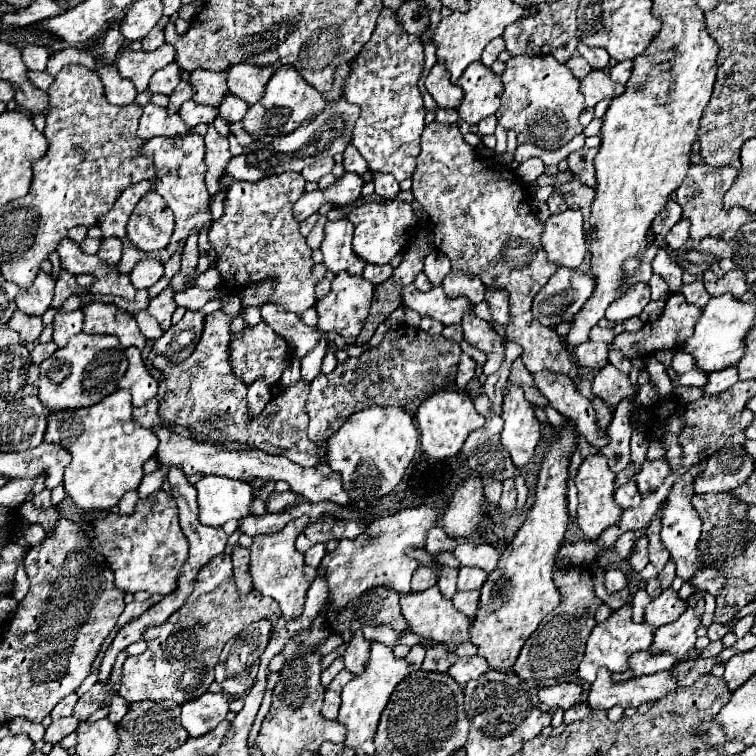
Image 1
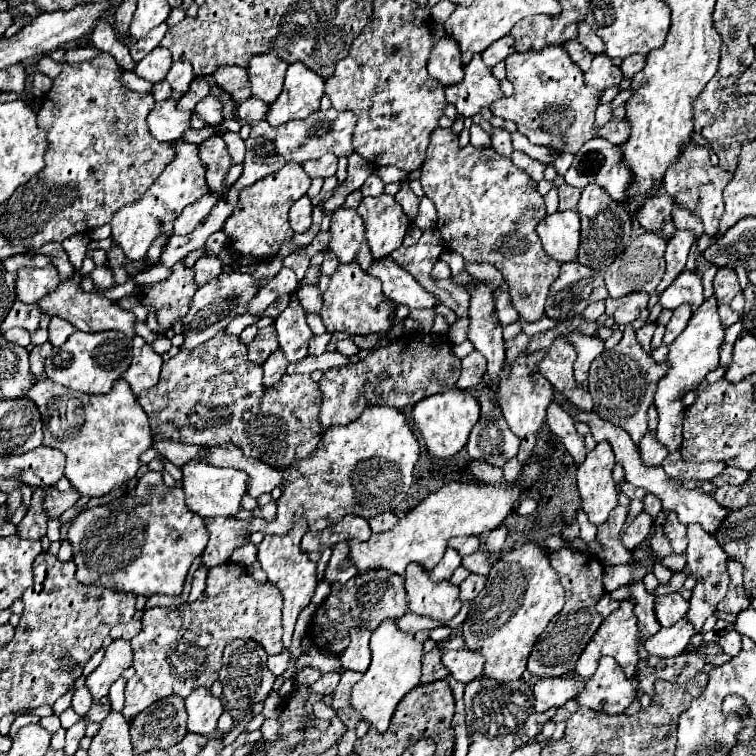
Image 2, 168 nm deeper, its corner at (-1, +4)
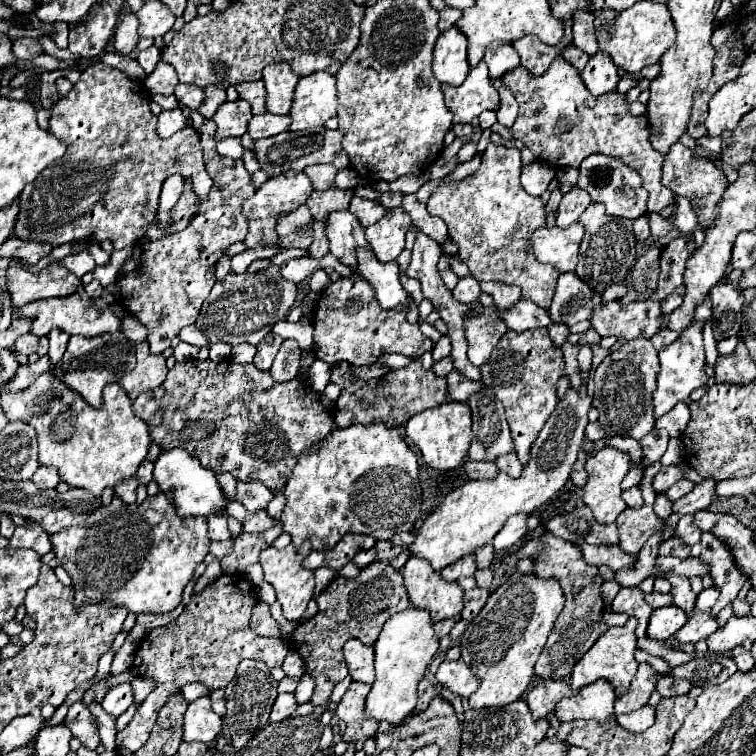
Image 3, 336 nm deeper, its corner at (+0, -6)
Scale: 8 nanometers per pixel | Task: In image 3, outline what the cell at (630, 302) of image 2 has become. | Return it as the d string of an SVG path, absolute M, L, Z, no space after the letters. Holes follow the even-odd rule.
M620 300L608 302L604 308L594 310L592 326L600 336L616 336L620 340L650 338L660 328L660 304L656 300L636 300L622 304Z

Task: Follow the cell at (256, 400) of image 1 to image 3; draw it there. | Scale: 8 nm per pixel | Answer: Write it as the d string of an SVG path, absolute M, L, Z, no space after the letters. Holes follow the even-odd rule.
M284 340L274 364L270 368L270 374L276 382L288 382L292 378L296 378L298 374L298 366L300 366L300 348L296 340Z

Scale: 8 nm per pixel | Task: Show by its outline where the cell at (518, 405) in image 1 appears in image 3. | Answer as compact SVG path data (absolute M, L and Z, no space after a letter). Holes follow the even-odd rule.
M546 328L532 332L508 330L504 338L500 338L496 350L492 352L492 358L480 368L482 368L482 382L504 404L518 460L522 462L522 466L526 466L530 460L530 446L536 440L536 434L540 434L540 426L544 426L548 414L552 414L558 402L554 388L556 388L556 378L564 374L562 350L552 346Z

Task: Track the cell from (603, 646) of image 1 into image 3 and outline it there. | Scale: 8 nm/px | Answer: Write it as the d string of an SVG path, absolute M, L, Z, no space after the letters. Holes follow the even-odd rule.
M634 616L628 618L628 622L618 628L608 628L598 640L596 644L592 646L592 650L588 650L588 654L584 654L584 658L580 658L576 670L572 670L572 690L580 690L592 682L596 682L598 678L606 678L608 682L612 682L614 690L618 696L624 696L630 688L630 680L634 678L636 674L636 658L634 658L634 652L636 652L636 636L634 636L634 630L638 626L638 620Z

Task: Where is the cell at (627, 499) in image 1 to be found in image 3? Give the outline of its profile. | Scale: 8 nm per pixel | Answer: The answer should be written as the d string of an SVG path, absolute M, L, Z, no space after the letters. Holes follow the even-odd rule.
M638 486L630 488L630 490L624 490L622 492L622 498L624 502L630 506L630 508L642 508L644 506L644 500L642 500L642 492Z

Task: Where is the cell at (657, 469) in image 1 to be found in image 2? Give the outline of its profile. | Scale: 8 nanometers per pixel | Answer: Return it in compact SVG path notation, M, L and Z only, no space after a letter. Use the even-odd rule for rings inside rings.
M645 434L639 442L639 452L641 452L641 458L647 466L661 466L665 456L669 454L665 446L661 446L661 442L657 440L655 434Z

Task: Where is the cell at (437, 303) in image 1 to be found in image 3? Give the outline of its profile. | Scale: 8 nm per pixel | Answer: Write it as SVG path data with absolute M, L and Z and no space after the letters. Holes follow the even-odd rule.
M360 250L358 272L368 280L376 292L376 298L384 310L396 310L398 306L414 306L410 294L400 282L400 270L396 262L382 264L376 260L372 250Z

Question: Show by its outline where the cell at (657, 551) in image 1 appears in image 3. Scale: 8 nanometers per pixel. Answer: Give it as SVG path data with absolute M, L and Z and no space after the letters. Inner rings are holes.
M690 514L688 516L682 516L680 520L678 520L678 526L676 526L676 530L674 530L674 536L676 538L680 538L688 548L692 548L692 546L696 546L698 542L700 542L700 530L696 530L694 526L692 526L692 518L690 518Z

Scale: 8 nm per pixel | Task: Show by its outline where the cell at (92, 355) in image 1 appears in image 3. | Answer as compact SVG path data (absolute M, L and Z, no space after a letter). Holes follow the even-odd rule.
M124 332L116 334L102 334L96 338L84 338L84 336L70 336L68 348L58 364L54 364L52 374L62 380L70 390L78 392L90 406L100 408L102 406L102 390L106 384L120 382L122 376L130 374L136 366L136 344L130 342Z

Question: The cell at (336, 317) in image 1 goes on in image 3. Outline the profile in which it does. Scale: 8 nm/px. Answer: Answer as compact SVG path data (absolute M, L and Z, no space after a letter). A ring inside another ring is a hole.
M360 274L342 276L320 294L312 324L316 358L328 364L346 360L354 366L368 366L374 364L376 358L384 352L416 358L434 346L428 338L422 336L418 324L406 322L404 310L382 310L374 298L372 286L360 278Z

